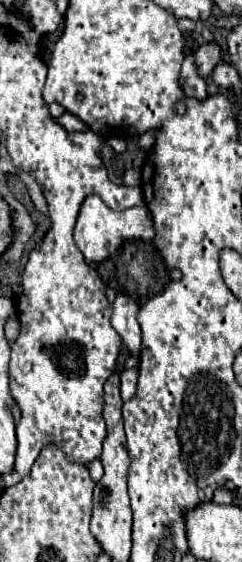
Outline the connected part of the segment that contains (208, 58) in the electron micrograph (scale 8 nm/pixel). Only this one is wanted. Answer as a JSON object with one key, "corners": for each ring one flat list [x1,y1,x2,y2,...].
{"corners":[[215,42,203,44,197,52,195,52,195,64,197,64,197,72,201,78,207,78,213,68,219,64,221,60,221,48]]}

